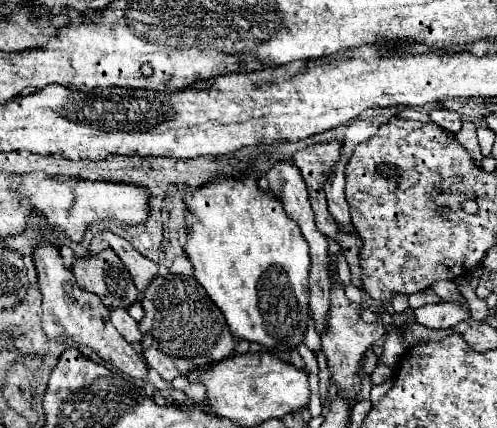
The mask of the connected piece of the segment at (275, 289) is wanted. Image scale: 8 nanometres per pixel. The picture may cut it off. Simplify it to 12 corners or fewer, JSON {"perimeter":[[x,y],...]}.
{"perimeter":[[253,173],[185,193],[235,339],[293,351],[309,249]]}

